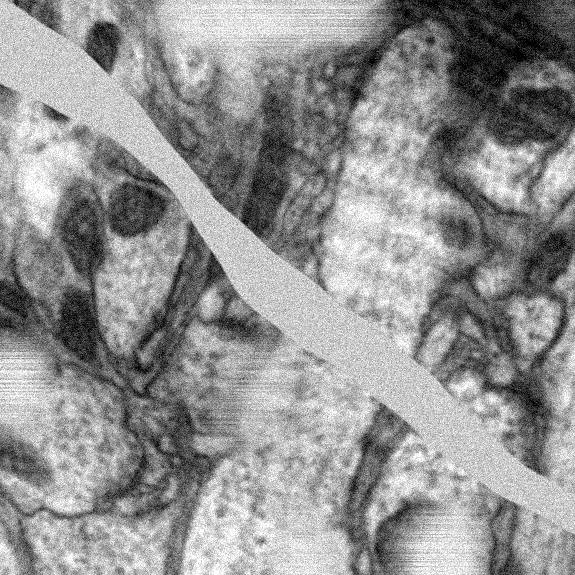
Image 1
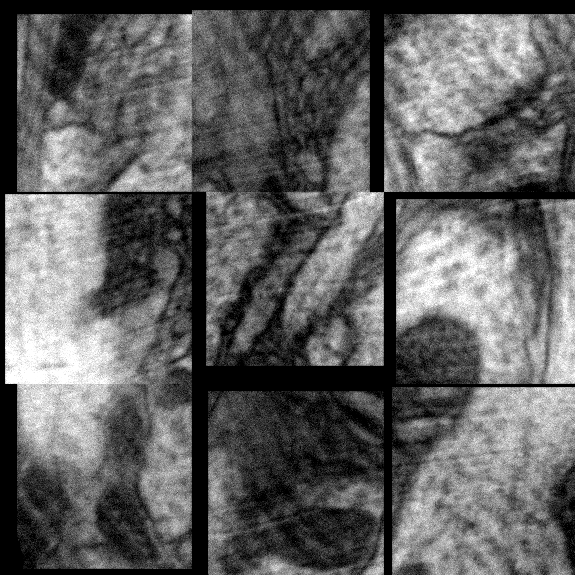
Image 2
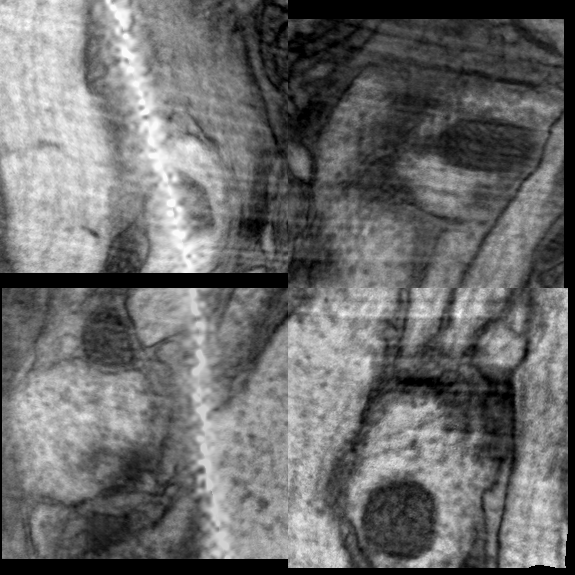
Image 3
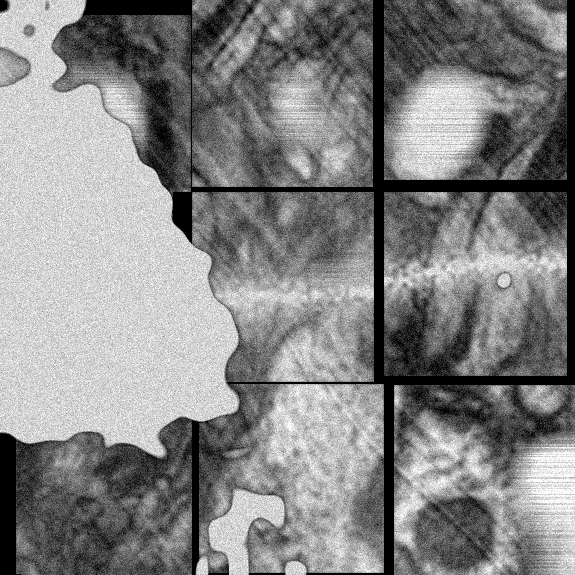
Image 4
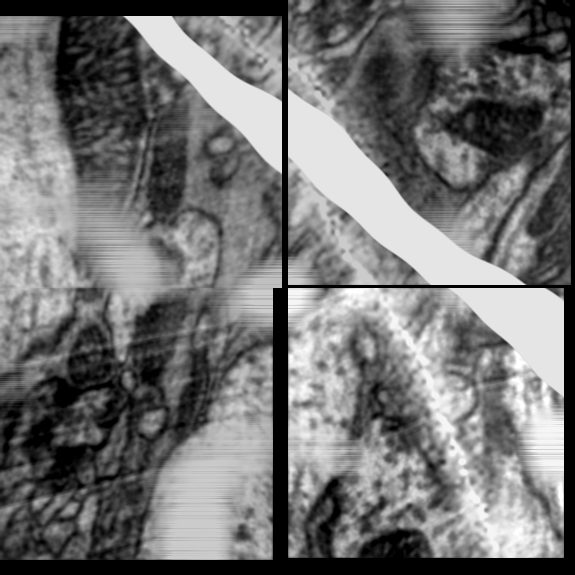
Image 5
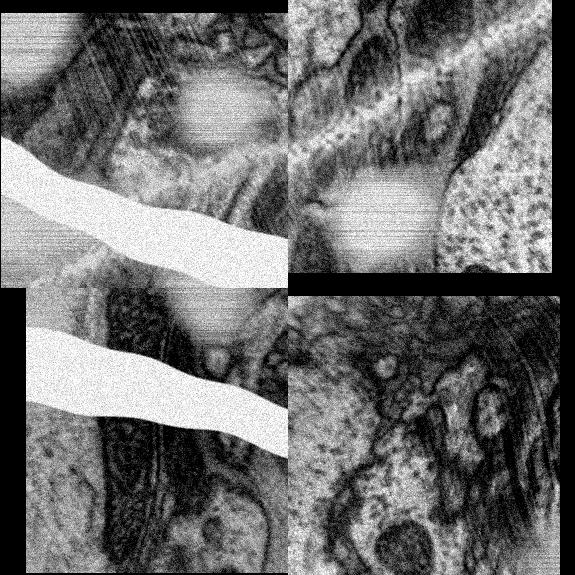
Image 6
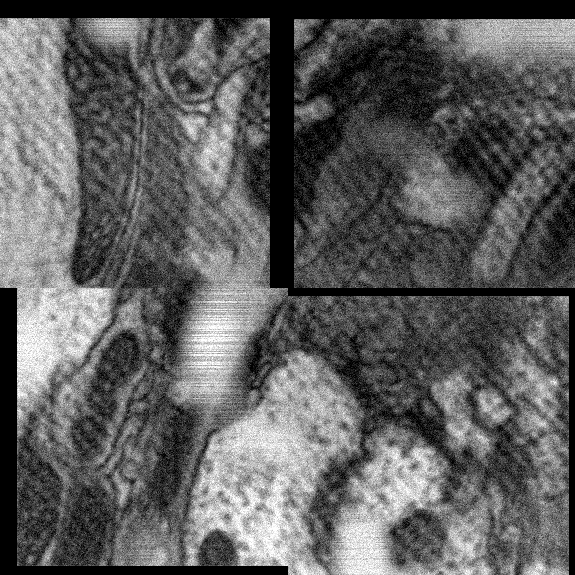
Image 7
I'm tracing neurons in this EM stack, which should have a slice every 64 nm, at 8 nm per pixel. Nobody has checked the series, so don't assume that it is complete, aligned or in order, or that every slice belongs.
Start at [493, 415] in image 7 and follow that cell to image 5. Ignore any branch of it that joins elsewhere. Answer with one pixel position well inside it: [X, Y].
[455, 396]

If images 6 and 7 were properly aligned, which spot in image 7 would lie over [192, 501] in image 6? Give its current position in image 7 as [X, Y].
[167, 217]

